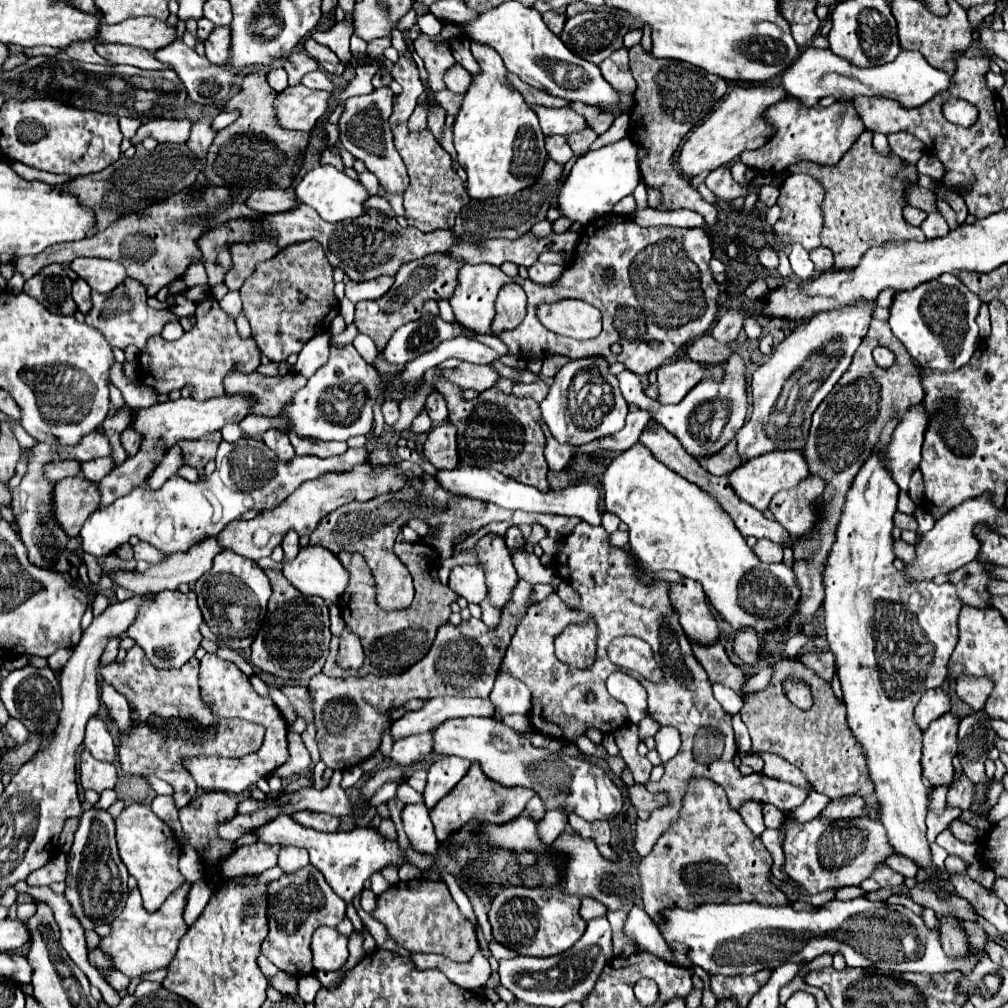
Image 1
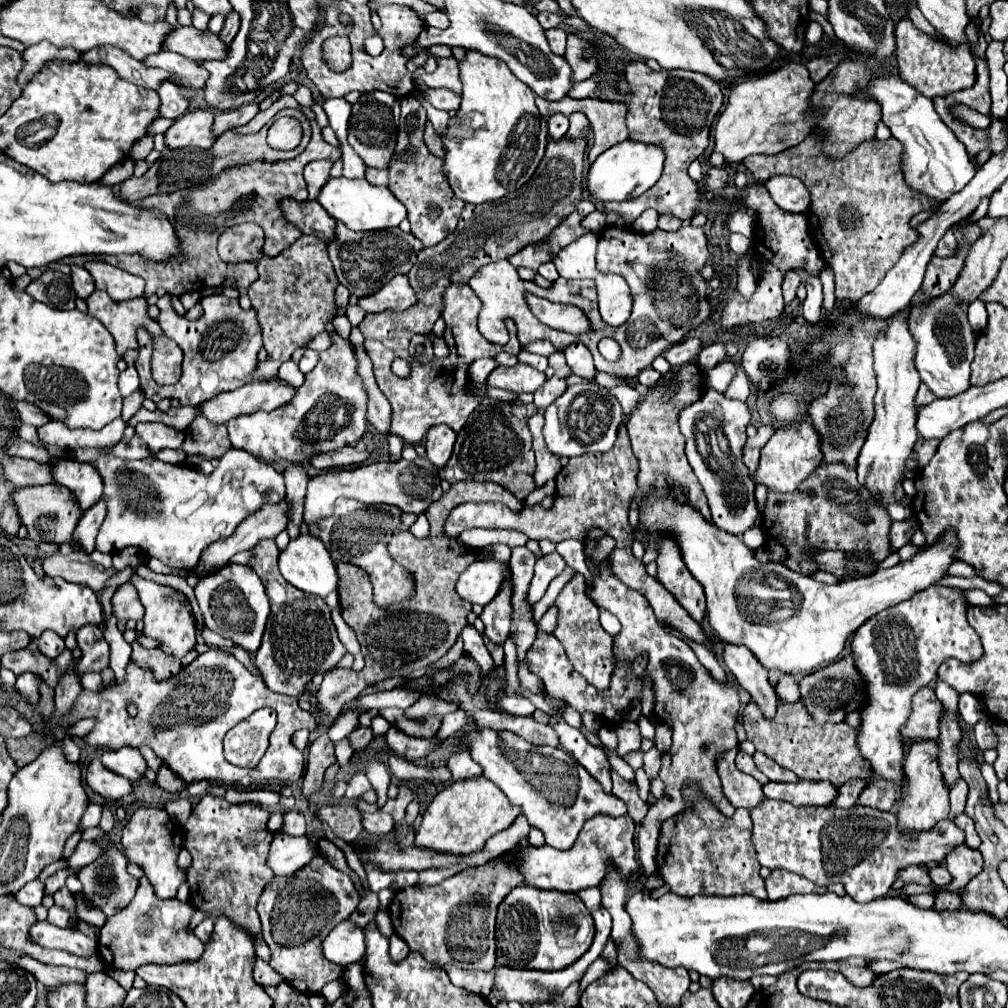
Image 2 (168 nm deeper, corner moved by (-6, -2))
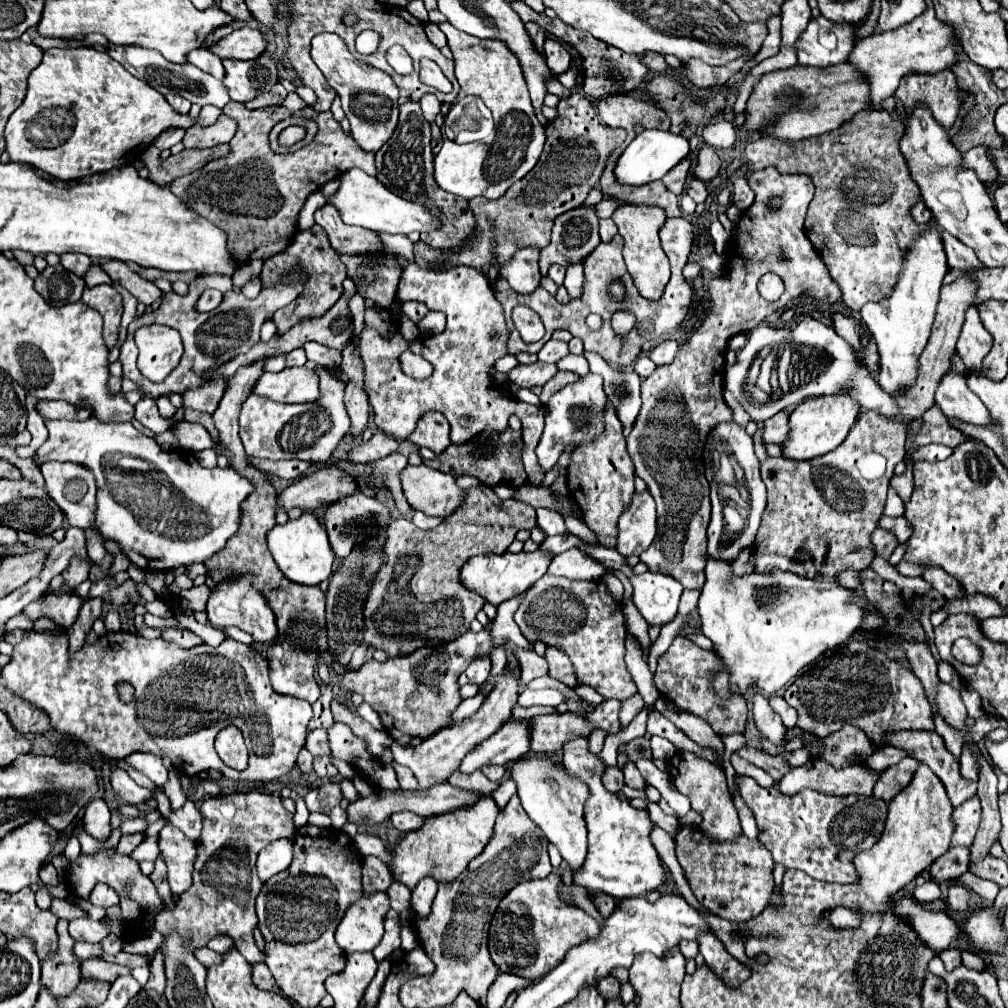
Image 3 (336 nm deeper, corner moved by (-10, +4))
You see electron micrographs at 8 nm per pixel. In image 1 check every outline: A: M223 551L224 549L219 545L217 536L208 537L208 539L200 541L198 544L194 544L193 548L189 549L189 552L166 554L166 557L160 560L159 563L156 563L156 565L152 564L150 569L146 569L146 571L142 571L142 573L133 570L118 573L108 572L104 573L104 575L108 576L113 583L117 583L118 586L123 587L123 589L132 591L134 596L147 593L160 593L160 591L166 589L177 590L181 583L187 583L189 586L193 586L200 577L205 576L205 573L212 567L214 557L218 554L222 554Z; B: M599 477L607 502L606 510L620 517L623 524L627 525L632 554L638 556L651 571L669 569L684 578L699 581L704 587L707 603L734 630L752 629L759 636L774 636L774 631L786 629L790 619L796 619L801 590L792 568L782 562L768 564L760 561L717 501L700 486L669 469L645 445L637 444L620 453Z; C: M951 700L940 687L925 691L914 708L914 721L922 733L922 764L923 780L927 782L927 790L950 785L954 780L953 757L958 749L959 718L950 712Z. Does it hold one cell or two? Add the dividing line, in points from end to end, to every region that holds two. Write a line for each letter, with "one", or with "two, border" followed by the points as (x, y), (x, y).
A: one
B: one
C: two, border (949, 712), (945, 712), (934, 719), (924, 731)

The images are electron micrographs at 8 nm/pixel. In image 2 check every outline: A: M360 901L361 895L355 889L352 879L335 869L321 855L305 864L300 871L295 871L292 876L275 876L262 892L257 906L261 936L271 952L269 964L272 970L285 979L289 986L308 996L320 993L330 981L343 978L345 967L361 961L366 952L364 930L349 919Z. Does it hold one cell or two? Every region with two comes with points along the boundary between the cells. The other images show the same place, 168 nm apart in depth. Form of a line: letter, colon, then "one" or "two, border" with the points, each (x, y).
A: two, border (348, 919), (342, 920), (320, 943), (322, 953), (332, 962), (344, 967)

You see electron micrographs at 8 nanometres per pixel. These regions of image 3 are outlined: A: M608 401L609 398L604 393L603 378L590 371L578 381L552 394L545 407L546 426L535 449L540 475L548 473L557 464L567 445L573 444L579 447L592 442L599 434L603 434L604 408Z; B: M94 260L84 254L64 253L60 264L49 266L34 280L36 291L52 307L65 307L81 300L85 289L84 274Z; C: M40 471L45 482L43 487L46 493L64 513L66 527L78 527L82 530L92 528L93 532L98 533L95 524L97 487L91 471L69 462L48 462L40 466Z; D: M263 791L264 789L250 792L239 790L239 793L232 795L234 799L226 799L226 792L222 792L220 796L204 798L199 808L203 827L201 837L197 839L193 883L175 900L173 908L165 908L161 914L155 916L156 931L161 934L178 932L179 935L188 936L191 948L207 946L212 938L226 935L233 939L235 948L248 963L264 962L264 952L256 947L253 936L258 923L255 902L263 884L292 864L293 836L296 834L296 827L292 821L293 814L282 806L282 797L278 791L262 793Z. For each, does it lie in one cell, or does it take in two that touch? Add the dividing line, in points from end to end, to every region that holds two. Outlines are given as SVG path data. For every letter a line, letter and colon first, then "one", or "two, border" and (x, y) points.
A: one
B: two, border (60, 264), (71, 272), (82, 278)
C: one
D: two, border (292, 838), (280, 837), (272, 840), (257, 853), (255, 868), (262, 884)

